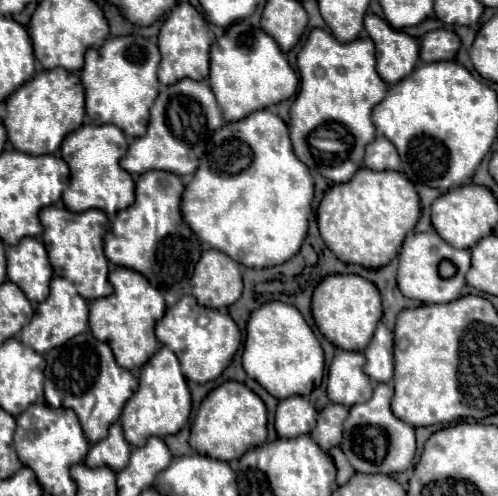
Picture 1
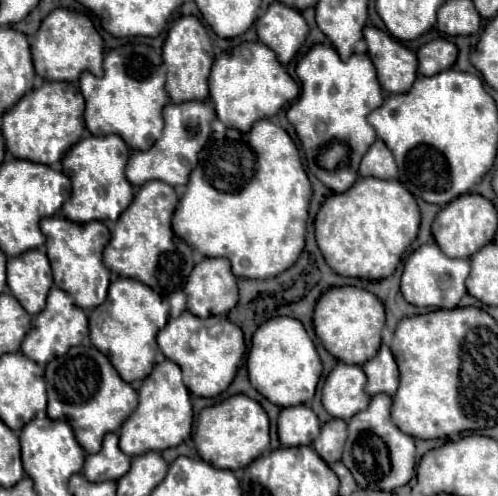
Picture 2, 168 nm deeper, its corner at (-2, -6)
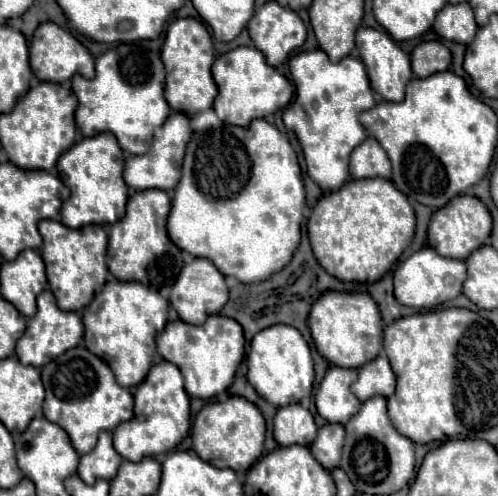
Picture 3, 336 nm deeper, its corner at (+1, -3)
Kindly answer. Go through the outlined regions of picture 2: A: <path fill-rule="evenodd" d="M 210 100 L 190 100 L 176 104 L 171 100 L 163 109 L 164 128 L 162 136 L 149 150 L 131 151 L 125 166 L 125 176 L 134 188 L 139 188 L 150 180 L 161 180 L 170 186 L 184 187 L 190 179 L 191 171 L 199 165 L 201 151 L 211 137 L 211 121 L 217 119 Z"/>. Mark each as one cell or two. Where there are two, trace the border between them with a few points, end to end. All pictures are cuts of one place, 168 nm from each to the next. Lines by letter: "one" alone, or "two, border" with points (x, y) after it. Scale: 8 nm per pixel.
A: one

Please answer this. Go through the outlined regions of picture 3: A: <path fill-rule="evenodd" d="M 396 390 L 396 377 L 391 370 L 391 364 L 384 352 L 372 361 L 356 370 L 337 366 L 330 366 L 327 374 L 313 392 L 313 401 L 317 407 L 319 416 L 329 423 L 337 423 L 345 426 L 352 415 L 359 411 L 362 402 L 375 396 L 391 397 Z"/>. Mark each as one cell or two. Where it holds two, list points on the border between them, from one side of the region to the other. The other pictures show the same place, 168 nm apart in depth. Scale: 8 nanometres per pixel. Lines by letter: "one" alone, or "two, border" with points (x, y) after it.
A: two, border (358, 370), (355, 380), (350, 385), (350, 390), (361, 402)

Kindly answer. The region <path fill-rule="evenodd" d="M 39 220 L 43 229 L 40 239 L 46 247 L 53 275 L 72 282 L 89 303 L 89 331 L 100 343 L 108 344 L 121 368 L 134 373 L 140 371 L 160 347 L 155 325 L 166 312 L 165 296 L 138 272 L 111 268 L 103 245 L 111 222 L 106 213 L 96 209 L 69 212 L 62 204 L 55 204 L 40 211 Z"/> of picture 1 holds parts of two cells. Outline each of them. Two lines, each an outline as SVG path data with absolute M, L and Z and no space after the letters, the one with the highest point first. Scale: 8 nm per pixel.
M55 204L40 211L39 220L43 229L40 239L46 247L53 275L72 282L87 302L108 296L113 288L108 283L111 264L106 259L103 245L103 238L111 222L107 214L96 209L69 212L62 204Z
M112 266L108 273L108 283L113 288L108 296L88 302L89 331L100 343L108 344L121 368L136 373L151 360L160 347L155 335L155 325L166 312L165 296L156 291L145 276L130 268Z

